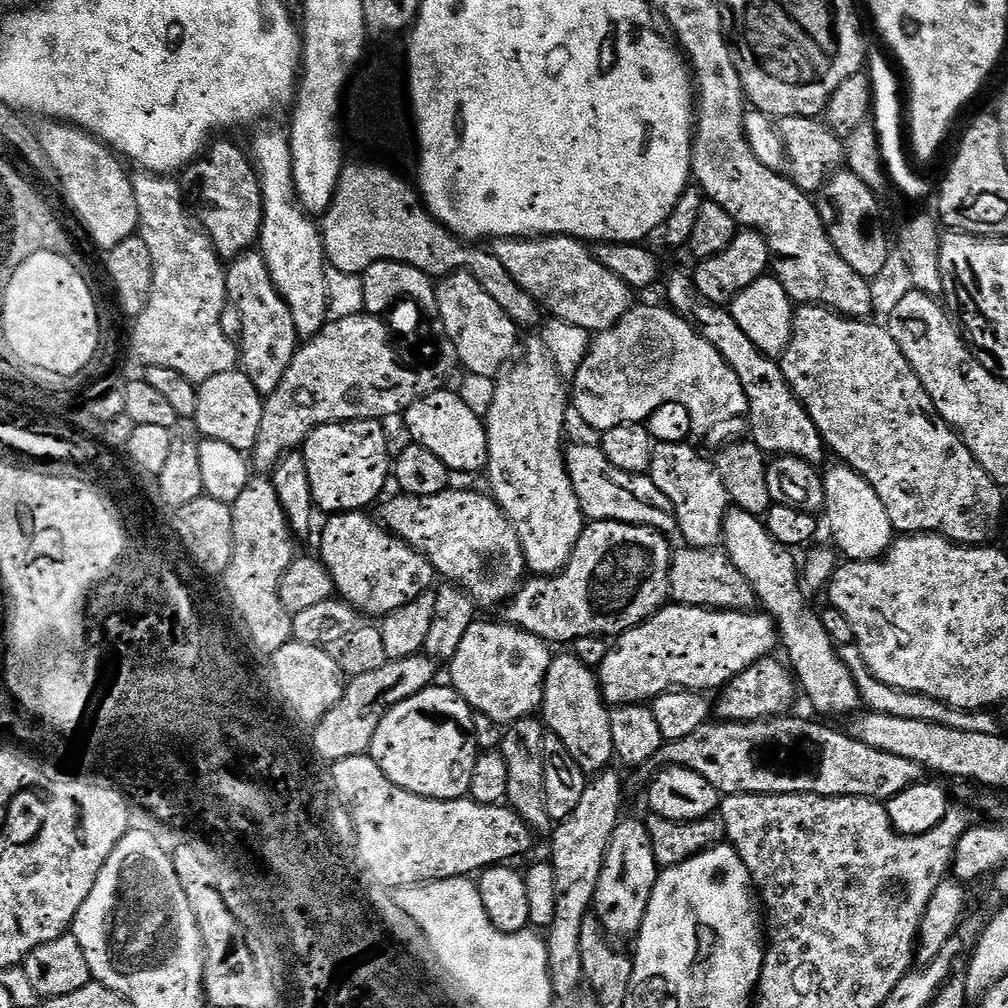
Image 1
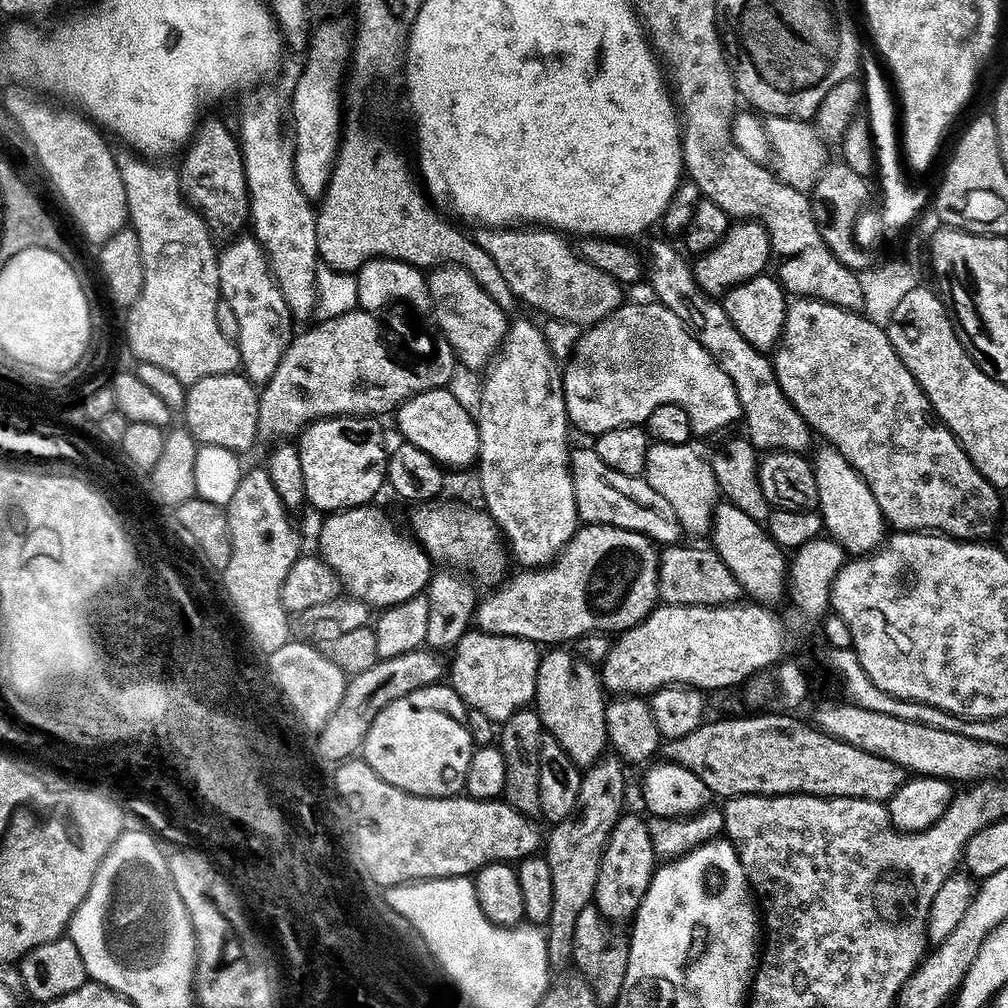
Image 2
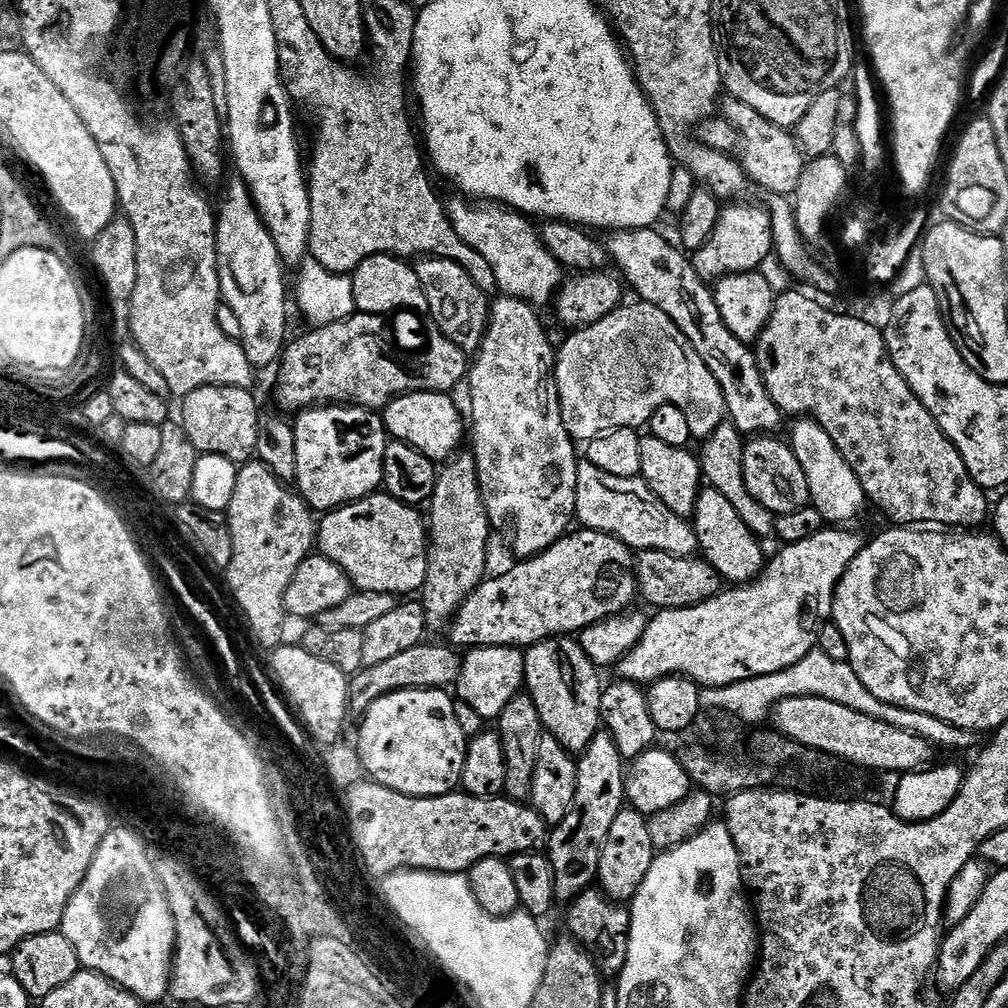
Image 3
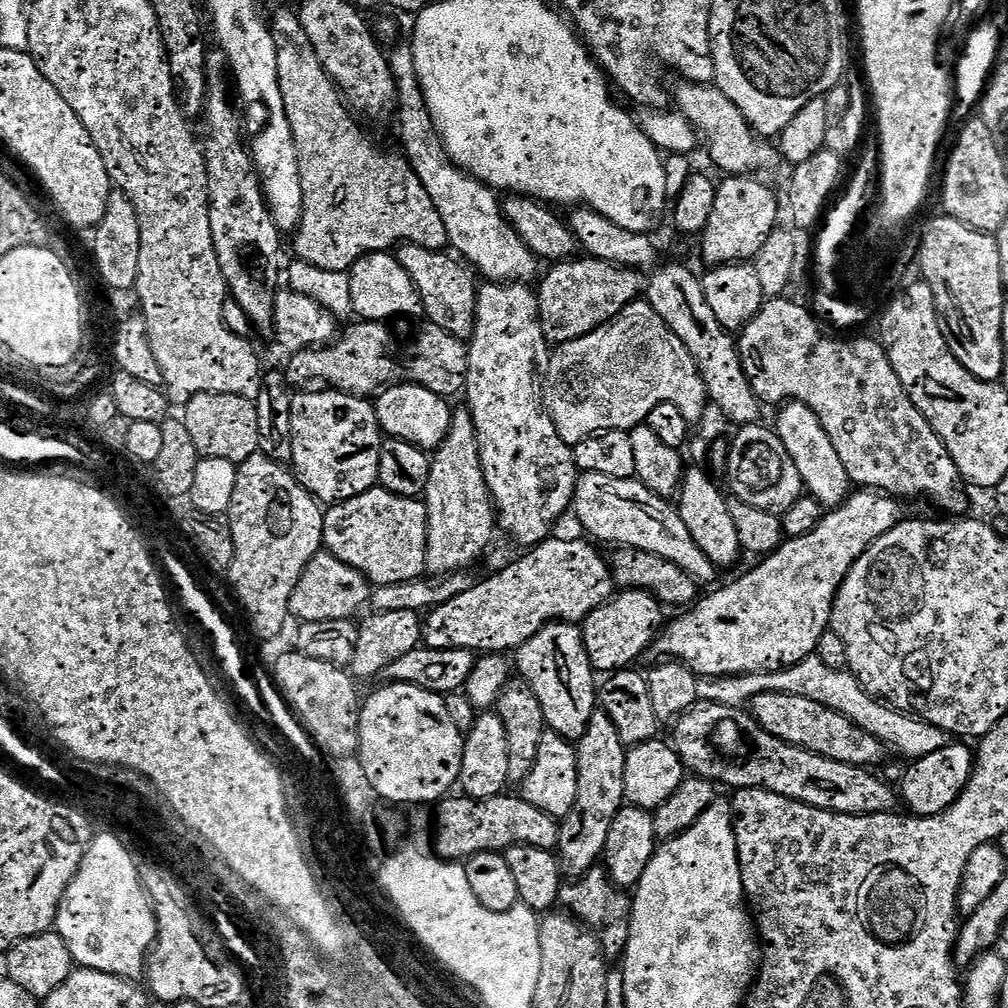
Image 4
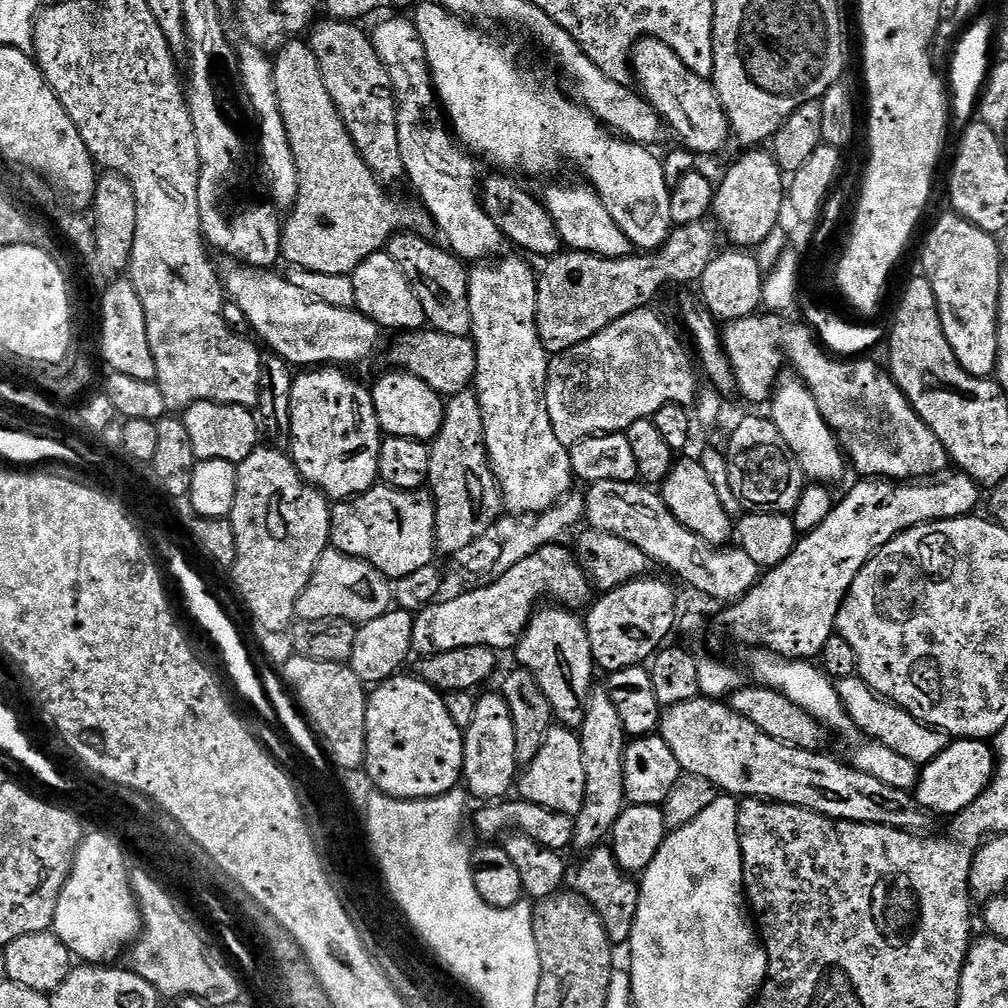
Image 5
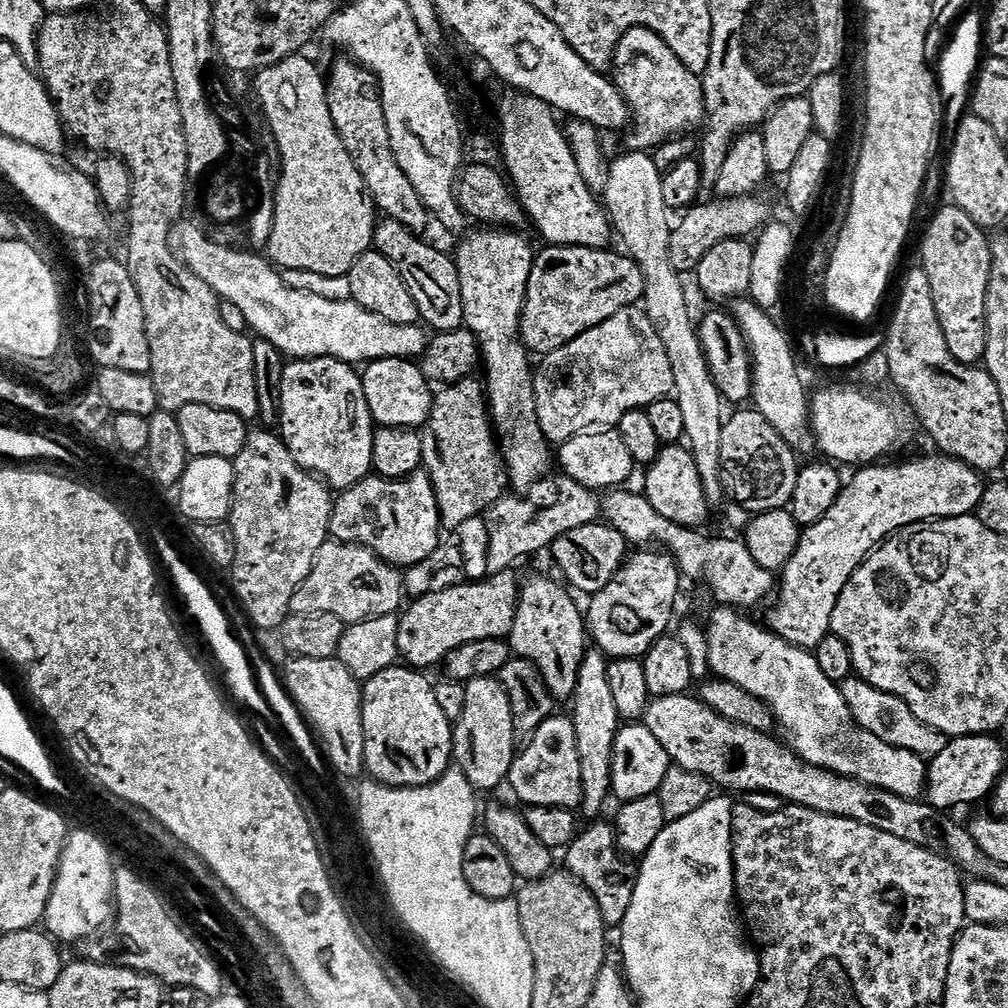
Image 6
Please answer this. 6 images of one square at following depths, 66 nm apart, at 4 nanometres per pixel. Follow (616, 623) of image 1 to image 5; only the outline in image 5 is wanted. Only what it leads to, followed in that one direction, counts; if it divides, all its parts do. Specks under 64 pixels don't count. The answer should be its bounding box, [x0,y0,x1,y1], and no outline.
[413,542,594,658]

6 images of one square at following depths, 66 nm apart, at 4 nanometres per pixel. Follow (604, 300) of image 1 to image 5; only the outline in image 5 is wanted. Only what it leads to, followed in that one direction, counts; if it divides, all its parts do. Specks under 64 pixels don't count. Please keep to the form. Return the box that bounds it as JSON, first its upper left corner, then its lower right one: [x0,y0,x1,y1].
[370,19,506,262]

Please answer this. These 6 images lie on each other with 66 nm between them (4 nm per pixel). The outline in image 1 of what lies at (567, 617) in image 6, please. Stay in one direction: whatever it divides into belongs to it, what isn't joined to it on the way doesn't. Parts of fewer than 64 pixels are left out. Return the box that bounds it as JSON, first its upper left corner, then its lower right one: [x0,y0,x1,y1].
[540,654,615,775]

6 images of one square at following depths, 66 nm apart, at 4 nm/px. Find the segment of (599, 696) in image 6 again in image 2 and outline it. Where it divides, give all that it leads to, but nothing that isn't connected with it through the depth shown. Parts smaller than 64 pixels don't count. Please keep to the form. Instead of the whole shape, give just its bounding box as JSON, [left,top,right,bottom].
[546,754,628,961]

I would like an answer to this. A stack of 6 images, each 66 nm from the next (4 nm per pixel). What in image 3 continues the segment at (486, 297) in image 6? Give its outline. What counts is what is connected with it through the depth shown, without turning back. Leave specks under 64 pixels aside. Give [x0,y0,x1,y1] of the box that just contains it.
[466,295,578,558]

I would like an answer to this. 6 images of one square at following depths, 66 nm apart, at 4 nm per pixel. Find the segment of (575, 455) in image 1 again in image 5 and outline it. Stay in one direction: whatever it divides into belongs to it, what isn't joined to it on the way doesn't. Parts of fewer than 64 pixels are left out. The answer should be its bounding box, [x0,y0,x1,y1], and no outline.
[584,481,762,602]

